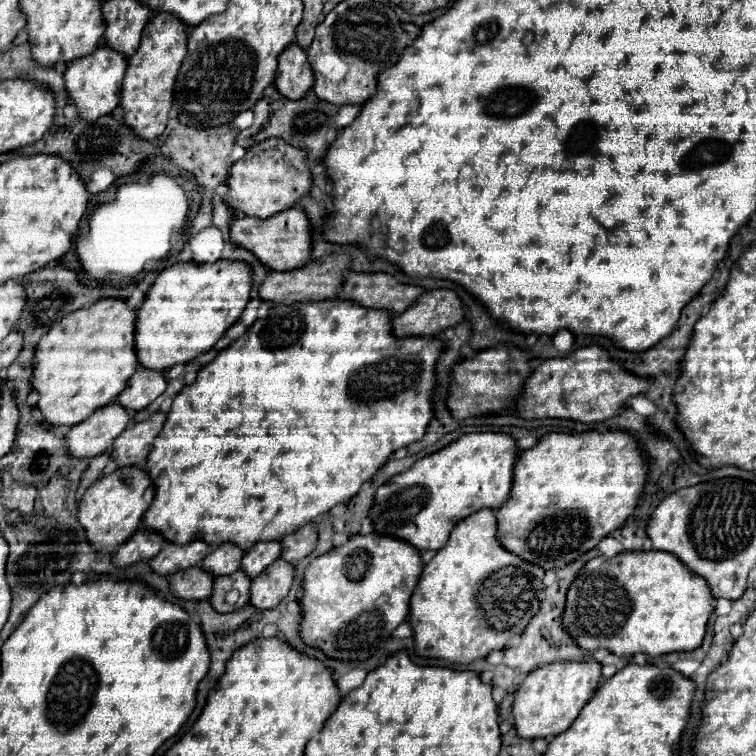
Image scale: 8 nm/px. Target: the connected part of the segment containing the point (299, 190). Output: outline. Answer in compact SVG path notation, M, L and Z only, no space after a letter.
M269 138L261 144L255 144L247 154L231 166L227 176L227 196L223 202L247 216L269 218L285 208L295 206L311 190L311 172L307 166L307 152L289 146L279 138Z

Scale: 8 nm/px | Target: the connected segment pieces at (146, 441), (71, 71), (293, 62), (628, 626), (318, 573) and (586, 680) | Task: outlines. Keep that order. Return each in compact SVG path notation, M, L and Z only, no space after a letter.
M155 412L147 420L125 428L123 436L113 442L113 450L111 450L111 458L115 460L117 468L125 468L125 466L141 468L145 464L151 444L161 432L165 418L167 416L163 412Z
M101 46L93 54L89 54L85 58L79 58L79 60L75 60L67 66L67 70L65 70L65 90L69 94L71 104L77 108L81 120L93 122L93 120L97 120L105 114L111 114L117 108L125 68L127 68L125 56L121 56L119 52L115 52L107 46Z
M297 44L285 48L285 52L281 52L279 56L279 66L275 76L277 92L289 100L299 100L311 90L313 82L315 80L307 60L307 52Z
M621 552L613 558L597 556L589 560L571 582L567 590L567 604L561 616L561 624L575 644L587 652L605 648L617 656L663 656L669 652L689 652L701 646L707 620L713 612L711 592L707 582L695 580L695 574L667 552Z
M355 534L343 546L333 548L319 558L313 558L303 574L303 598L301 598L303 618L299 624L301 640L311 648L321 650L333 660L341 662L369 660L377 650L383 648L391 632L407 618L409 598L419 582L421 568L423 562L419 558L419 552L413 550L411 544L377 534L367 536Z
M551 662L535 668L527 674L515 694L513 718L517 736L533 738L553 738L575 722L581 708L589 702L601 680L601 664L597 662Z

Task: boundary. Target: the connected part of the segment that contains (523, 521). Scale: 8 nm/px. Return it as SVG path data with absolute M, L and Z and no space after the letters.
M629 432L545 434L515 462L509 500L495 512L497 540L507 552L543 570L563 568L627 522L645 476L645 460Z

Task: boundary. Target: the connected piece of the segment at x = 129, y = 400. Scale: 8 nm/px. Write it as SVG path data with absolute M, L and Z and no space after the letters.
M137 368L137 372L133 374L133 378L129 378L129 384L121 392L121 396L117 396L117 402L127 410L137 412L143 410L147 404L151 404L157 396L161 396L165 392L165 386L167 382L163 378L163 372Z

